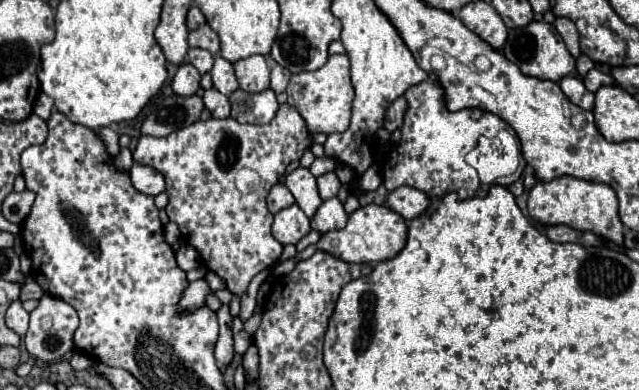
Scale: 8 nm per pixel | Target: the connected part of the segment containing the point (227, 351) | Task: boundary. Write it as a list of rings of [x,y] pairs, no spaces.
[[[226,305],[218,311],[218,323],[220,323],[220,337],[214,355],[220,367],[228,367],[234,359],[234,339],[232,339],[232,315]]]

